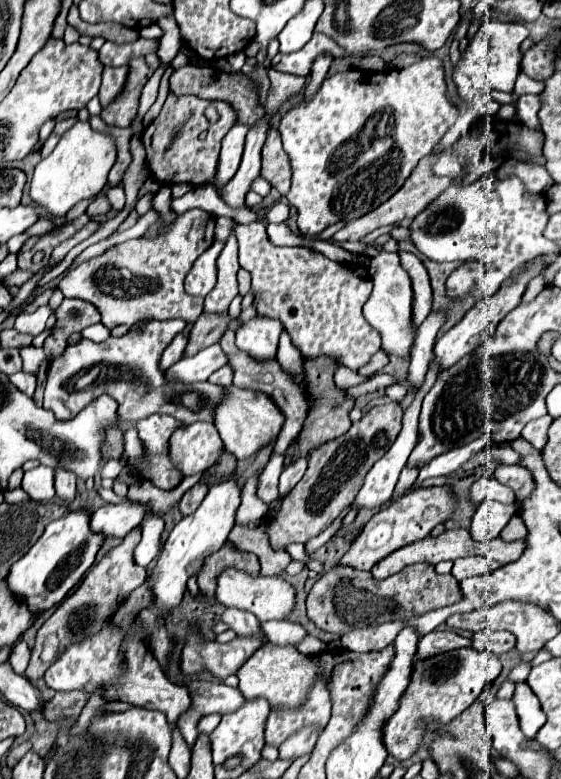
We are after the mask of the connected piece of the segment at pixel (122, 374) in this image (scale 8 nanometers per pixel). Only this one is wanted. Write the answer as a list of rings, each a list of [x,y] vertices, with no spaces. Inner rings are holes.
[[[183,319],[171,321],[149,321],[143,331],[133,329],[123,337],[109,337],[103,343],[93,343],[89,339],[81,339],[77,345],[67,345],[63,355],[49,363],[47,383],[45,383],[45,401],[43,407],[51,409],[53,415],[61,421],[73,419],[85,405],[89,405],[99,395],[107,393],[119,403],[119,423],[137,423],[155,413],[165,413],[183,423],[195,421],[211,421],[215,407],[223,399],[223,387],[213,383],[177,383],[167,381],[165,371],[159,369],[159,359],[171,339],[187,327]],[[93,365],[115,365],[117,377],[111,381],[93,381],[83,389],[77,389],[77,379],[81,373],[93,369]]]

